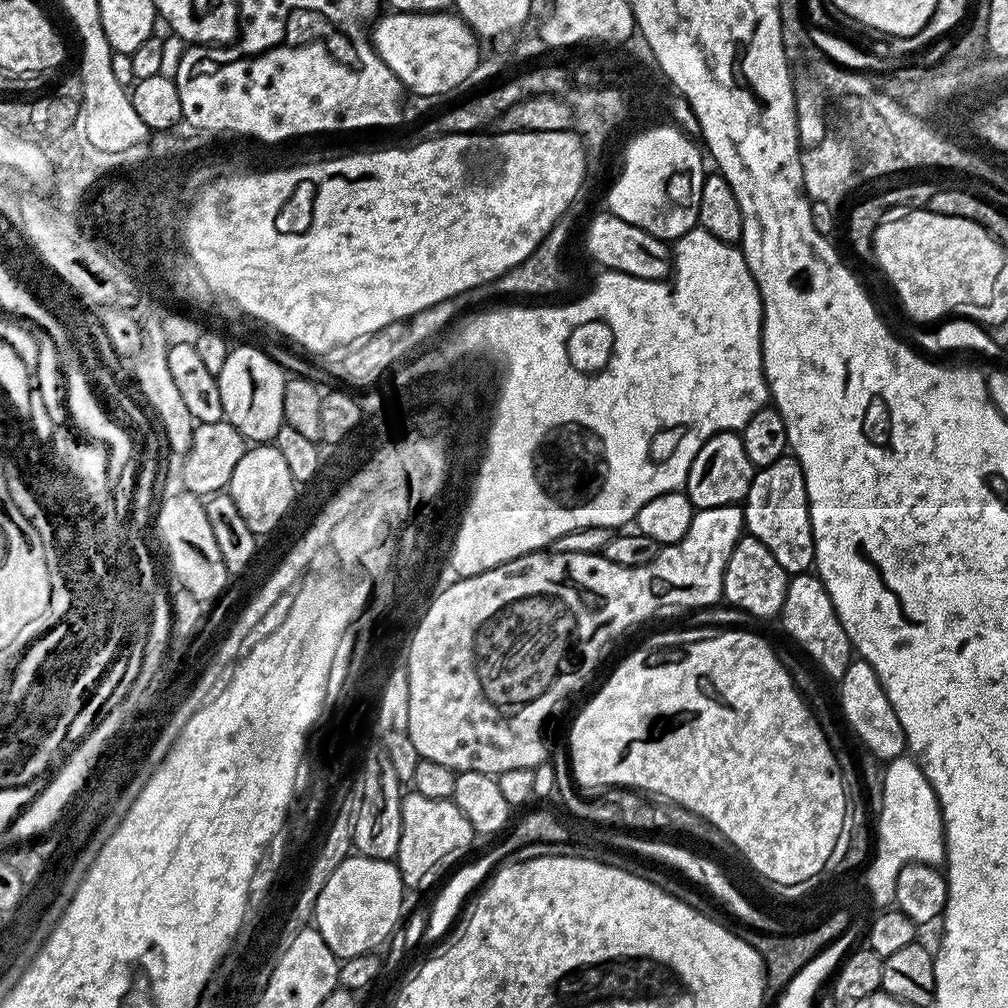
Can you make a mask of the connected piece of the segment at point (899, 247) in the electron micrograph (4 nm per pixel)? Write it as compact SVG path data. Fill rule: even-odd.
M927 210L895 216L885 219L877 226L872 239L872 251L875 262L880 263L885 278L892 283L897 298L904 303L905 310L914 319L936 322L952 314L947 312L952 312L955 308L964 308L967 304L980 308L995 298L996 283L1004 272L1006 252L981 224L975 224L973 220L966 218L950 218L946 214L934 214Z

